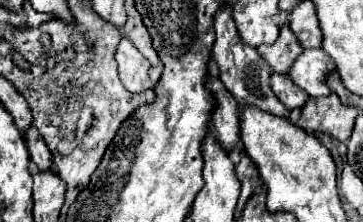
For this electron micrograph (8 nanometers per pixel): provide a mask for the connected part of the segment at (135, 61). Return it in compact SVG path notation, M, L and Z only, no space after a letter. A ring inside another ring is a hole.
M123 38L119 42L115 60L119 64L119 78L121 78L123 86L133 94L141 94L149 86L147 70L151 66L149 66L147 58L131 44L129 38Z

